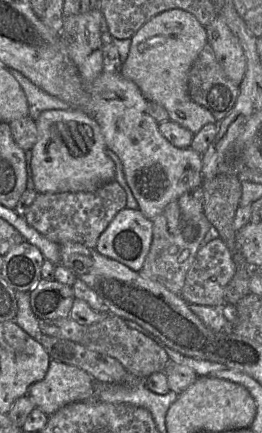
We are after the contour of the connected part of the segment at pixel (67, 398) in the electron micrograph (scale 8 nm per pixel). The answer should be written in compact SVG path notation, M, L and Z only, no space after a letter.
M51 360L44 378L30 386L28 395L36 408L50 416L69 403L96 399L95 380L75 365Z

